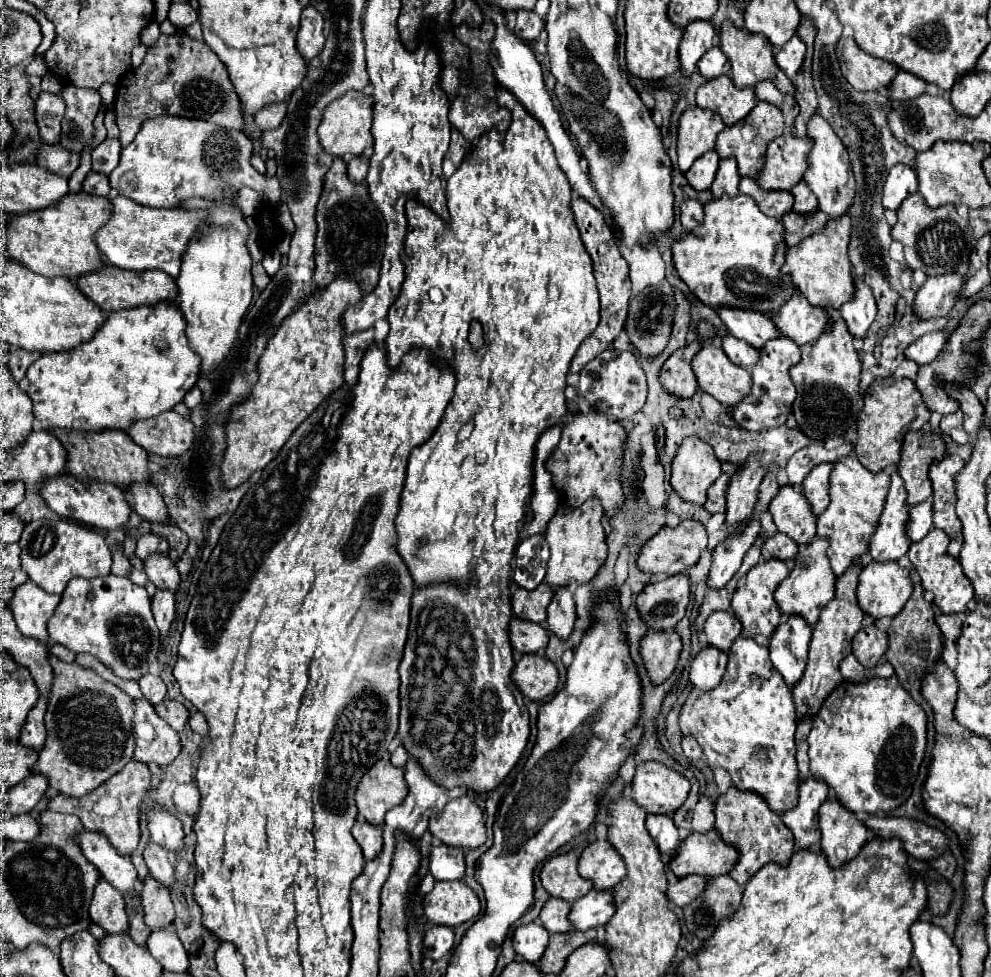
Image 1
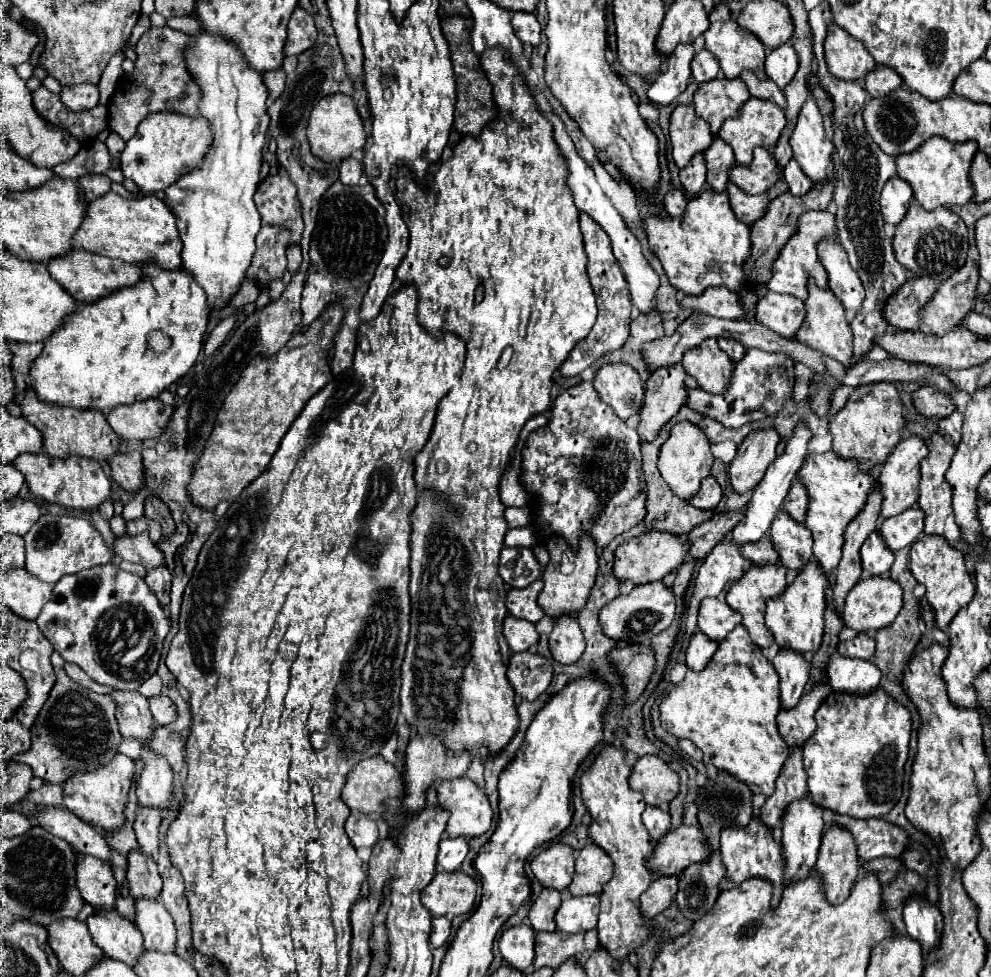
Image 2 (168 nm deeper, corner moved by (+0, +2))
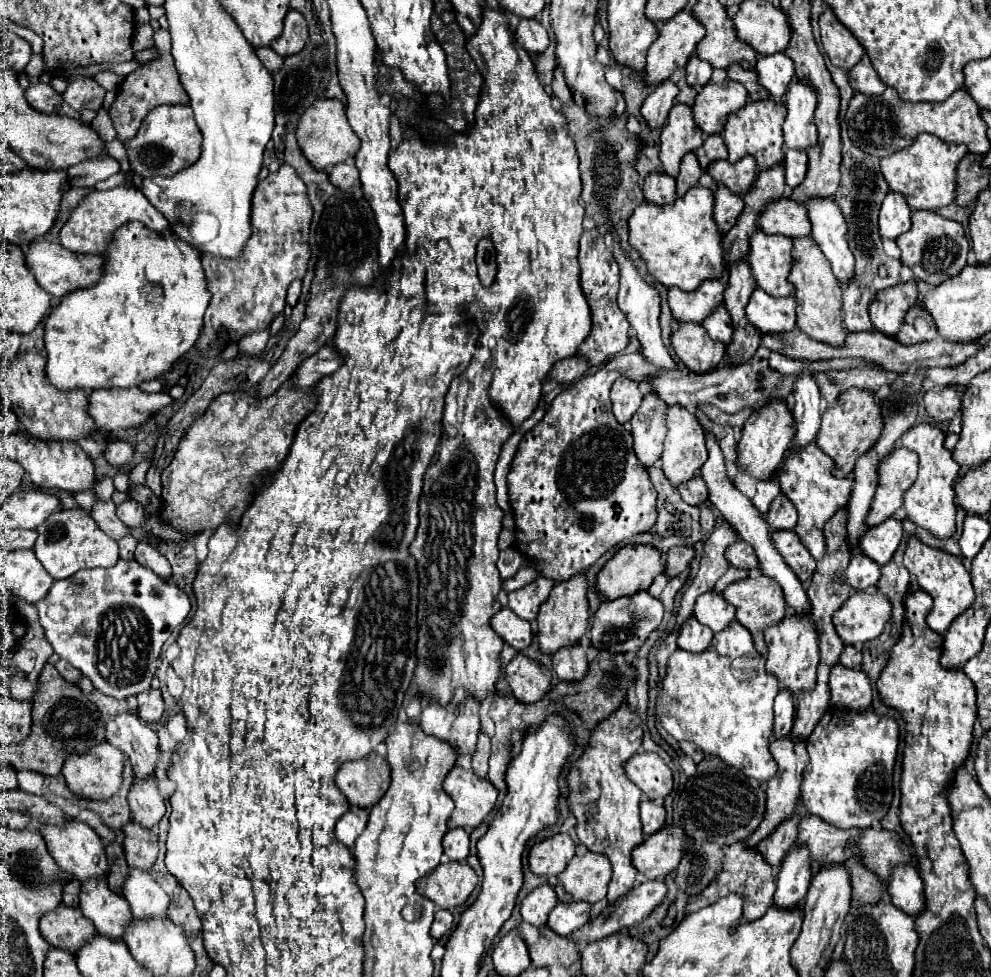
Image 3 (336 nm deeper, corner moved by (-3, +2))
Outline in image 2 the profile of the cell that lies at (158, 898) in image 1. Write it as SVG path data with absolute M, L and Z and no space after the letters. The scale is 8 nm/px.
M133 848L127 856L127 882L133 898L157 898L161 894L161 876L151 856Z

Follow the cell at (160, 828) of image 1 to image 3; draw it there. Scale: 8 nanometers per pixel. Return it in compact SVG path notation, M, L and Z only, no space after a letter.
M120 714L106 722L106 738L128 756L138 780L154 778L160 746L156 732L144 720L136 714Z

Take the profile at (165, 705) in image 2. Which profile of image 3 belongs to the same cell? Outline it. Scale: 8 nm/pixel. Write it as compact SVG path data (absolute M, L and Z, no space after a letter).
M148 690L148 692L140 692L138 694L138 716L142 720L146 720L148 724L158 722L164 714L164 700L160 690Z

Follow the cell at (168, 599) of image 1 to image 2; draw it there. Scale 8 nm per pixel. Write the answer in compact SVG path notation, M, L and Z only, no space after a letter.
M161 566L161 568L153 568L153 570L147 570L145 574L145 584L157 594L159 602L163 606L169 604L169 592L171 592L171 572L167 570L167 566Z

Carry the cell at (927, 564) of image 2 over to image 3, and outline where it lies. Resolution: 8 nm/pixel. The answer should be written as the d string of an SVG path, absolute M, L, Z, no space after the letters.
M916 538L908 540L908 548L904 552L904 566L908 568L910 574L914 574L920 588L924 592L928 592L934 600L934 606L932 606L930 614L926 616L928 626L934 632L944 634L948 630L948 626L952 624L952 620L956 616L960 616L960 612L968 610L972 600L974 600L974 588L970 582L970 572L964 568L964 564L958 556L952 556L952 554L938 550L938 548L930 548Z

